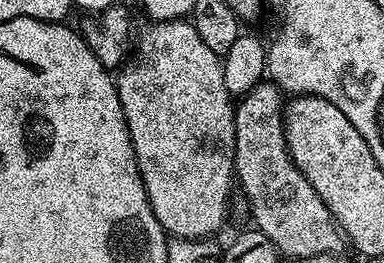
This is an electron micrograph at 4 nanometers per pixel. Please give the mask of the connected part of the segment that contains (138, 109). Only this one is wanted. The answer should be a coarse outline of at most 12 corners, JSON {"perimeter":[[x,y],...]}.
{"perimeter":[[191,19],[148,22],[116,93],[154,218],[212,238],[236,110]]}

